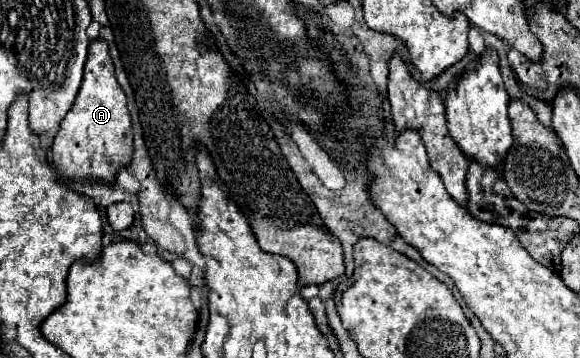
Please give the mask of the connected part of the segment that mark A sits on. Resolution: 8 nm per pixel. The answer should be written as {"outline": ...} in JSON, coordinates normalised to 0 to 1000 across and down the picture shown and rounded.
{"outline":[[[167,103],[153,126],[147,170],[147,209],[133,277],[102,349],[102,372],[91,388],[88,439],[102,489],[119,500],[174,500],[195,511],[209,466],[222,461],[229,433],[229,366],[226,327],[216,293],[216,260],[202,232],[195,170],[188,159],[184,115]]]}

